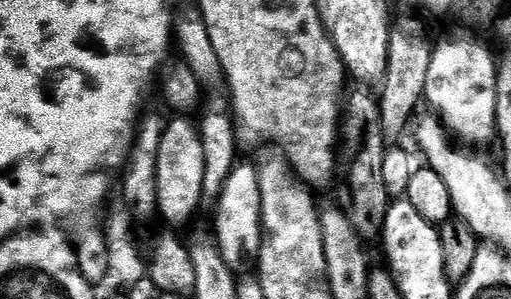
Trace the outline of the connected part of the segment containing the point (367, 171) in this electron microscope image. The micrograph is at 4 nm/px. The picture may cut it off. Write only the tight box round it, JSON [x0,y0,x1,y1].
[347,90,392,243]

